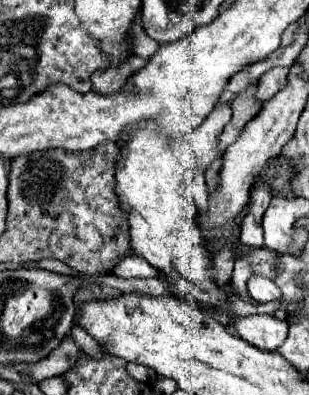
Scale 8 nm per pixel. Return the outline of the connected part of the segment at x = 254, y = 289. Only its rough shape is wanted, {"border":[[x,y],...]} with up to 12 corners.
{"border":[[249,279],[247,289],[257,303],[281,299],[271,279]]}

